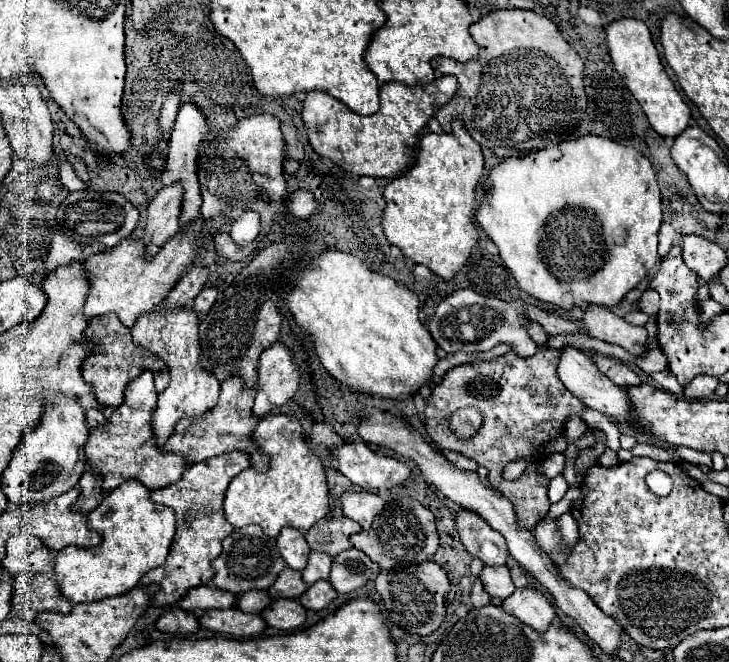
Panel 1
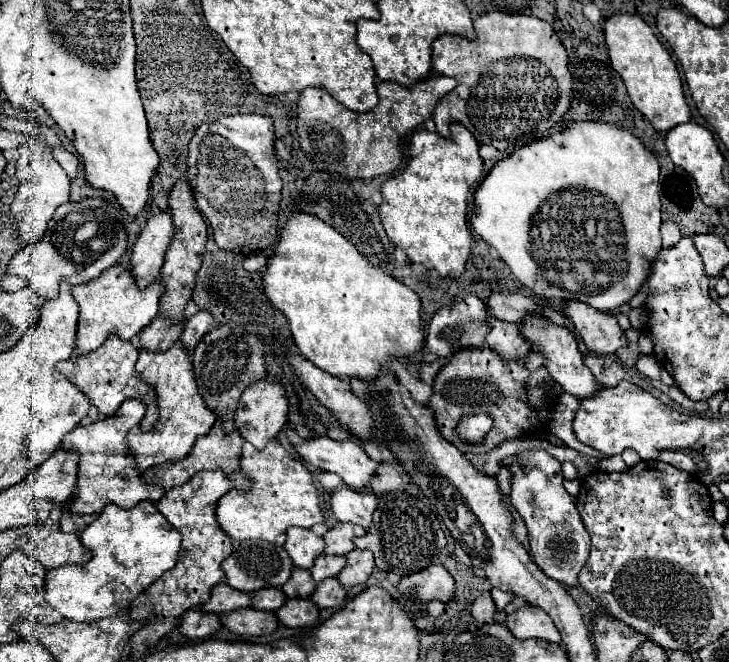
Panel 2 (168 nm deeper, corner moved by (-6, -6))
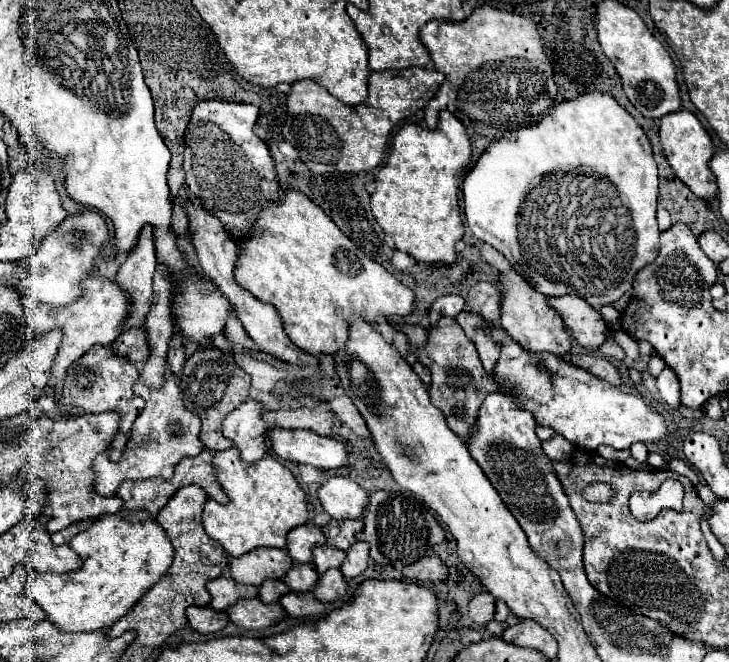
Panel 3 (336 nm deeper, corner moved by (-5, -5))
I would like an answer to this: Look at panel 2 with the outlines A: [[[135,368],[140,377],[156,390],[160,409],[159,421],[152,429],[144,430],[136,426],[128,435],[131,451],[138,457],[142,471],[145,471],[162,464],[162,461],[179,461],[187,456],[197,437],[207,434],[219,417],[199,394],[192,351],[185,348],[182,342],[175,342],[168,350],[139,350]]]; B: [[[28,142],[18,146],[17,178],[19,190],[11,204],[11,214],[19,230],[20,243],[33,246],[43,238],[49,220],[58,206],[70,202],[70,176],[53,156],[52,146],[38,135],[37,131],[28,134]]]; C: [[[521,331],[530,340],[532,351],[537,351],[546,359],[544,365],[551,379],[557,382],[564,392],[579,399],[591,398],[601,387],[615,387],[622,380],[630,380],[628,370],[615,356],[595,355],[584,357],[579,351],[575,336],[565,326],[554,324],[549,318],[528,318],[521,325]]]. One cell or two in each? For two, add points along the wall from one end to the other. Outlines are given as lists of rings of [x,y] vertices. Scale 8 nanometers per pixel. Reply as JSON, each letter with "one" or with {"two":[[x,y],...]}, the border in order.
{"A":"one","B":"one","C":{"two":[[584,357],[583,360],[586,367],[602,386]]}}

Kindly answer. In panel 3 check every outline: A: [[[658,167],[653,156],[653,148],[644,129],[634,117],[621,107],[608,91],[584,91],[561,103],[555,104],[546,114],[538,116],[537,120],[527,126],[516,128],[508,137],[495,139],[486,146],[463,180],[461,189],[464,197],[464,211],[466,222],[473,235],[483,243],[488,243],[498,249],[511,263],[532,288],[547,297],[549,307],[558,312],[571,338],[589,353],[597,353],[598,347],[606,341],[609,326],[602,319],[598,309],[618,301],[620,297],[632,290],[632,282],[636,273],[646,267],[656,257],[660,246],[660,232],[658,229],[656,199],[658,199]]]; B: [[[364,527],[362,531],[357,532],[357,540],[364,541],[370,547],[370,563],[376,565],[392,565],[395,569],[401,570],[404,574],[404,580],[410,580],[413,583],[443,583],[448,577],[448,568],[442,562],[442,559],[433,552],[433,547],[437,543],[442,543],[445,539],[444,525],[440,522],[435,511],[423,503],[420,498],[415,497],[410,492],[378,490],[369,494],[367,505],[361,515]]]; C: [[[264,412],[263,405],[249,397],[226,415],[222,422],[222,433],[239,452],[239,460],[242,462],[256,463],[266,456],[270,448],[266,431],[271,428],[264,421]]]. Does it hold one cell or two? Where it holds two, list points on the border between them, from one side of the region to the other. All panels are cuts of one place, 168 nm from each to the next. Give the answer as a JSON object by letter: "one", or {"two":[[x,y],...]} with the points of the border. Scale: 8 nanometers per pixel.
{"A":{"two":[[547,298],[567,293],[577,294],[597,310]]},"B":{"two":[[433,553],[409,562],[400,569]]},"C":"one"}

